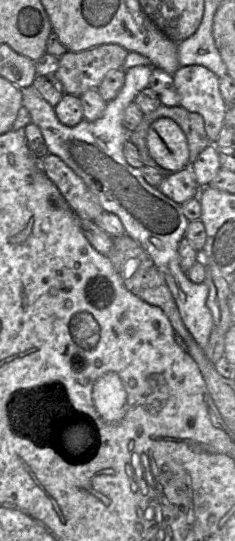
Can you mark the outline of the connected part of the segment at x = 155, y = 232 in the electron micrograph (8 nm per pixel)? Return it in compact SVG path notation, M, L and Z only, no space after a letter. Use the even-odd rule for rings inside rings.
M132 66L127 69L122 88L114 99L107 102L102 116L93 122L82 119L72 127L63 125L54 108L33 85L21 89L22 106L28 110L31 122L40 129L48 153L58 156L84 181L96 195L103 212L119 217L124 234L139 242L163 272L183 323L204 349L214 328L213 316L207 307L209 286L205 282L194 283L187 277L178 254L178 246L186 234L189 221L183 214L181 205L149 185L140 171L127 163L123 154L123 146L129 134L123 126L124 110L140 91L148 88L152 71L152 66Z

